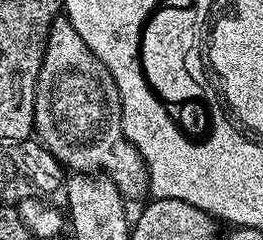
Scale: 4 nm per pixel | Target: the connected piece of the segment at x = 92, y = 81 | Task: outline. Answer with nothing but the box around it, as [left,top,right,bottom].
[34,18,150,199]

